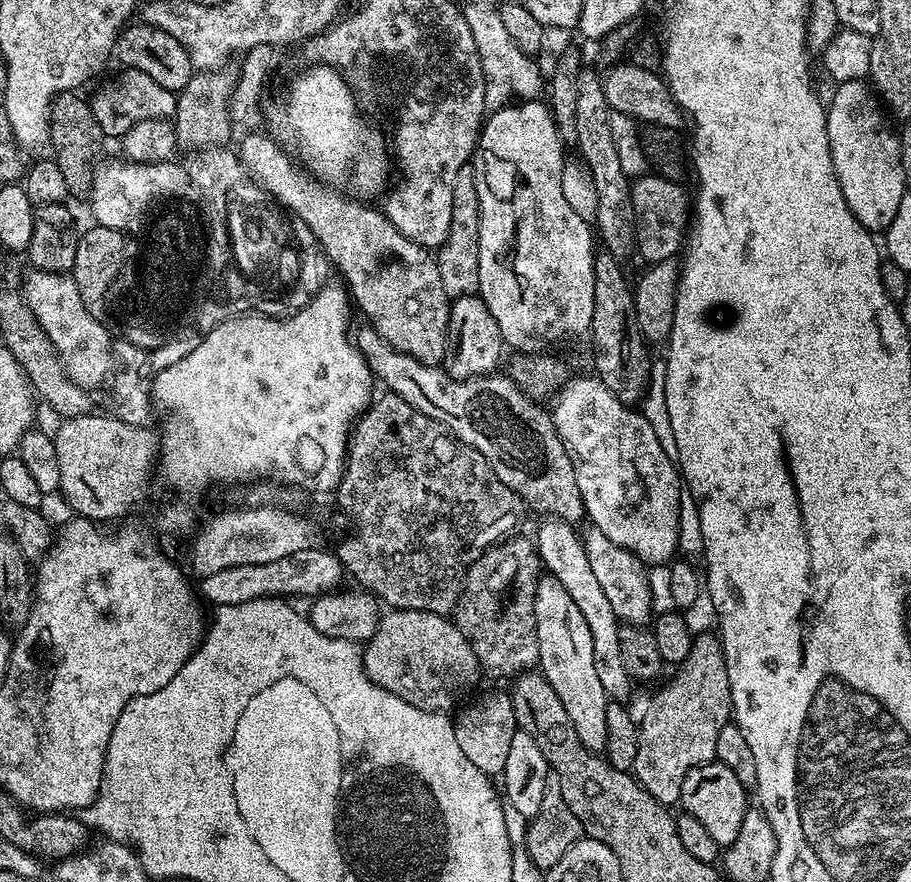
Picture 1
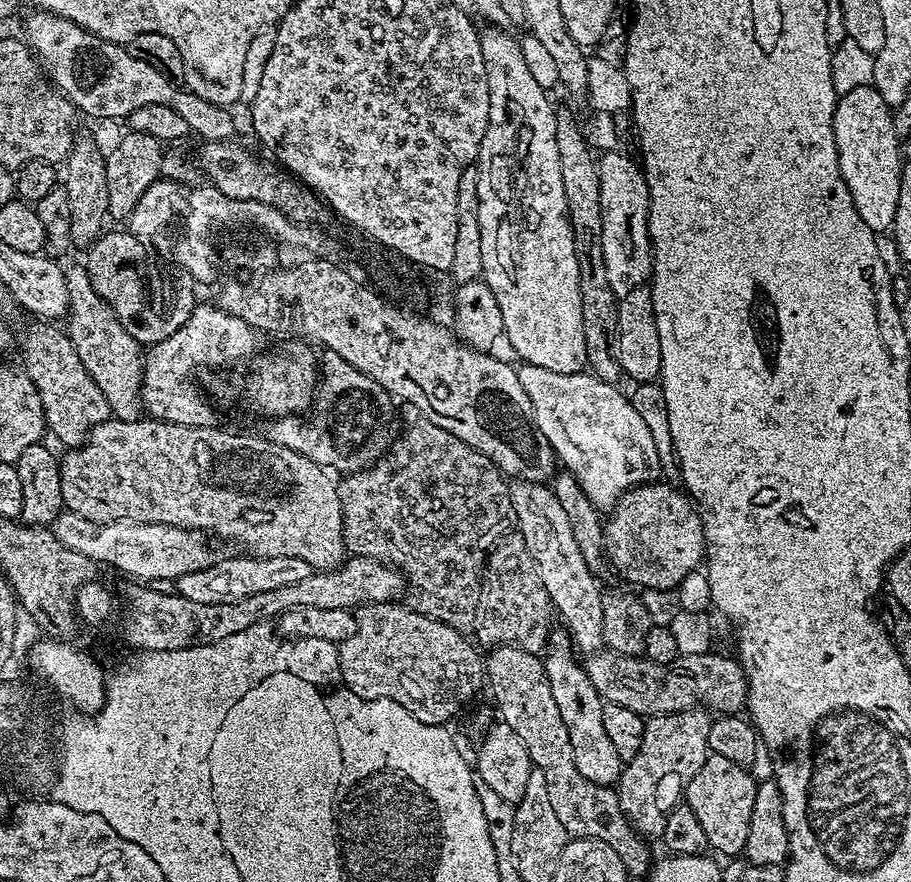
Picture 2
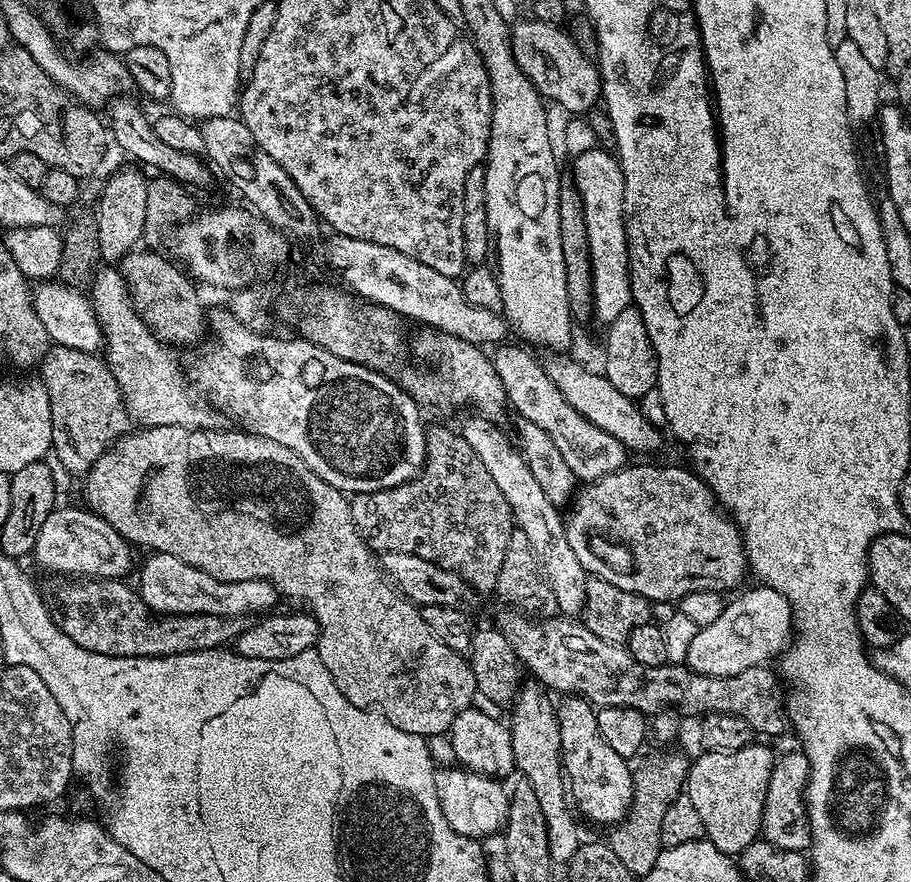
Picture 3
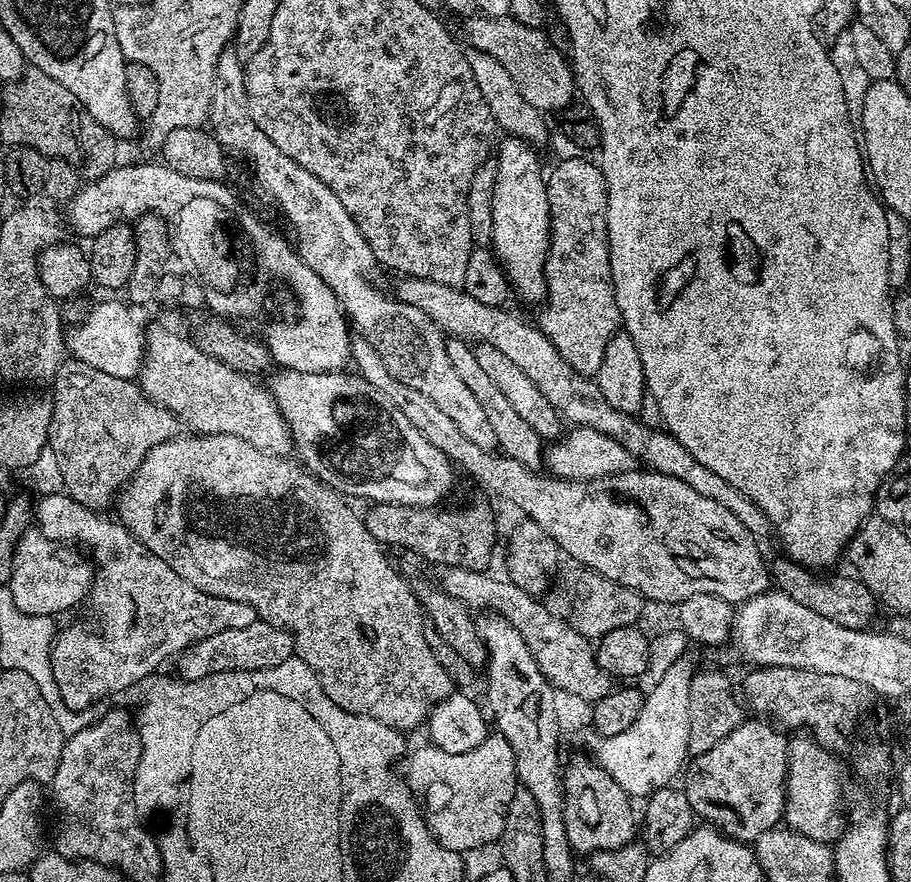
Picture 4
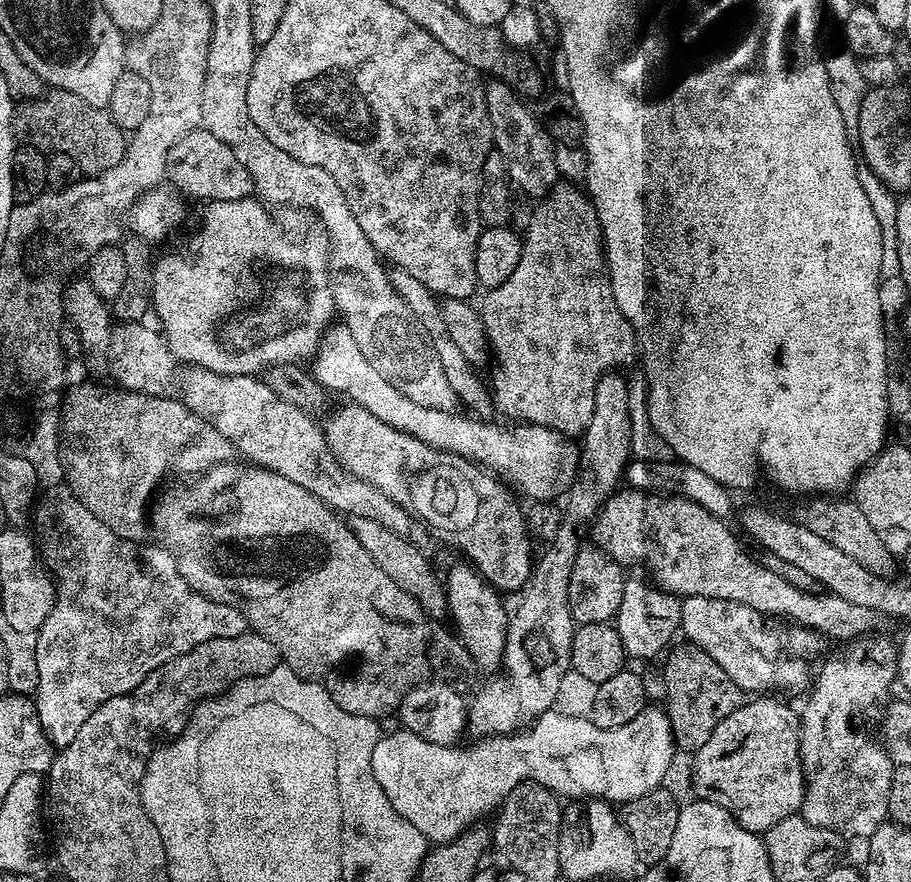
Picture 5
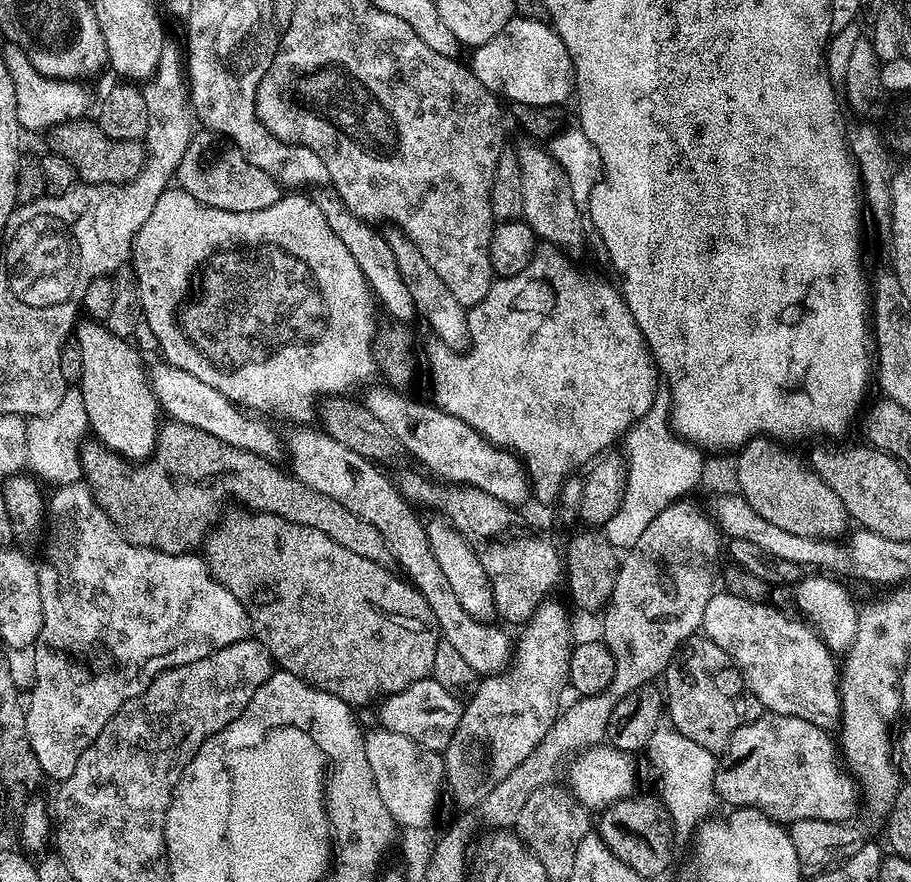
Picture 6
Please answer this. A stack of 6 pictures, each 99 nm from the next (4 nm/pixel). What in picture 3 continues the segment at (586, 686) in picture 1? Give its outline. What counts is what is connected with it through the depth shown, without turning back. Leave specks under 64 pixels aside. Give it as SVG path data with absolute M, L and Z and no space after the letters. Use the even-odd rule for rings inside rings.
M572 694L565 700L568 701L564 705L559 705L558 717L563 770L570 785L571 799L580 816L582 814L596 824L615 826L631 808L633 769L628 769L629 761L625 757L614 754L614 750L606 746L606 738L602 738L598 730L596 708L583 696Z

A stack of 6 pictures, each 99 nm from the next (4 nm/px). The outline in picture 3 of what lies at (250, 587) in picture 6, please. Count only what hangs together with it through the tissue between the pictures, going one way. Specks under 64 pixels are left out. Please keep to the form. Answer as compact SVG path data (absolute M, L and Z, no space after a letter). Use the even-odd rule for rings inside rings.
M158 426L157 428L141 427L140 432L129 431L120 437L111 448L100 455L98 462L83 477L84 500L91 511L103 518L107 524L114 526L123 540L133 546L148 548L152 552L174 554L174 558L182 558L190 566L198 570L206 570L206 574L213 575L222 582L246 582L247 580L268 580L273 589L303 606L318 622L320 637L316 639L316 653L322 658L326 670L334 678L338 690L354 706L375 710L387 718L391 724L398 726L398 730L406 730L415 736L433 738L449 731L454 718L462 710L473 707L477 699L476 683L472 673L471 663L465 657L450 650L446 642L442 642L433 627L424 620L424 613L411 600L407 600L384 575L381 561L377 553L369 548L364 535L356 528L352 517L352 505L345 493L330 486L294 450L286 450L286 446L278 446L278 442L270 442L270 438L255 436L253 432L236 430L237 432L220 432L216 428L183 428L182 426Z

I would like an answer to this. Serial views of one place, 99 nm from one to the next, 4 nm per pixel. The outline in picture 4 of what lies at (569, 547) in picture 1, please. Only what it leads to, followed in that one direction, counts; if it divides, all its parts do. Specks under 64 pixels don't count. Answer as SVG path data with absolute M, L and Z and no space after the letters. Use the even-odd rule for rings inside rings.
M225 50L218 58L210 117L210 128L216 141L225 150L237 152L248 159L257 182L280 203L285 218L292 223L302 262L310 266L310 270L314 270L314 274L318 274L318 278L322 278L330 290L334 290L351 327L364 335L363 343L378 354L392 377L426 394L426 398L430 398L438 410L443 410L456 423L458 430L470 438L470 442L495 449L496 435L490 426L490 418L486 418L481 403L474 398L466 382L458 378L458 370L454 370L450 354L446 354L448 340L445 333L425 312L418 310L418 306L410 306L392 294L384 296L382 289L375 288L368 281L368 271L375 269L377 263L376 255L370 250L362 230L358 230L354 218L338 199L338 194L334 194L334 190L330 190L322 178L314 178L310 170L302 170L294 158L282 154L282 150L278 150L278 146L274 146L274 142L270 142L270 138L258 130L248 109L244 69L245 65L237 58L235 51Z

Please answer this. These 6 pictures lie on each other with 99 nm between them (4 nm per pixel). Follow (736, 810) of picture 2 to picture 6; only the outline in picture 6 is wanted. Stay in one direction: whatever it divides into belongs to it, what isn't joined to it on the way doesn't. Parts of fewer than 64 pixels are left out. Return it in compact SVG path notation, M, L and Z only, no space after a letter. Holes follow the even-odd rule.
M777 712L762 714L757 720L744 724L728 739L728 745L724 748L716 765L713 785L719 799L724 804L728 803L728 806L757 808L759 812L766 813L771 820L785 826L791 826L796 820L847 821L848 815L852 812L852 802L856 792L854 784L847 780L849 777L843 771L840 773L836 769L838 752L833 740L831 742L828 738L828 734L814 722L806 722L802 718L793 716L783 716Z

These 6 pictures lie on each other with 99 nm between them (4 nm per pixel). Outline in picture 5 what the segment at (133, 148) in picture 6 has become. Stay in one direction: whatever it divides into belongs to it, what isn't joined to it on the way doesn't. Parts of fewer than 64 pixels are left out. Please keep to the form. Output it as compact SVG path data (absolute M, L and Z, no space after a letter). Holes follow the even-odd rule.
M59 90L45 91L42 98L21 103L15 109L12 127L15 135L25 145L38 148L45 154L66 154L74 158L81 173L89 177L99 176L118 166L124 157L126 133L113 122L105 109L90 106L90 102L82 102L78 94Z

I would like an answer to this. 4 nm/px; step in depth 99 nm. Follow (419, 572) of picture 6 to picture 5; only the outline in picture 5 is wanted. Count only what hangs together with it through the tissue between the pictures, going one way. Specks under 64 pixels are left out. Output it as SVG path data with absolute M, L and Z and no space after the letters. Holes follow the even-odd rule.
M195 366L189 367L184 376L184 393L182 399L185 406L198 418L210 422L218 434L222 434L232 444L237 453L240 452L245 461L253 465L269 468L274 474L282 474L290 478L290 482L298 482L302 490L310 490L322 503L345 517L357 516L358 518L371 518L373 522L382 522L386 530L394 530L394 534L407 536L413 544L423 545L425 529L406 511L398 502L386 498L382 490L376 486L370 486L370 482L362 482L362 478L352 476L334 458L330 446L326 442L323 429L319 423L315 424L313 417L307 412L303 412L298 406L286 402L270 386L256 376L223 376L214 374L214 370L206 370Z

